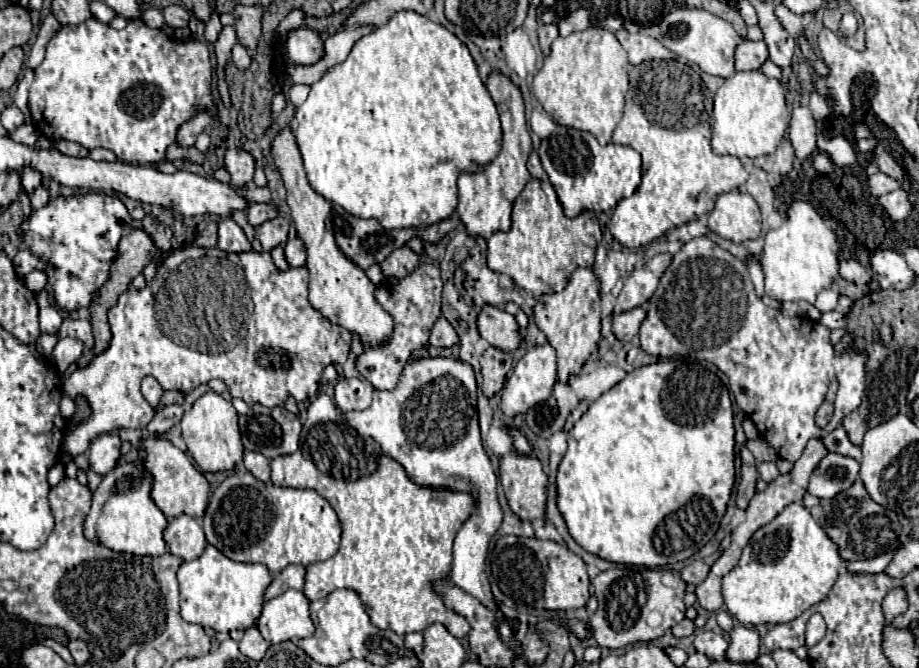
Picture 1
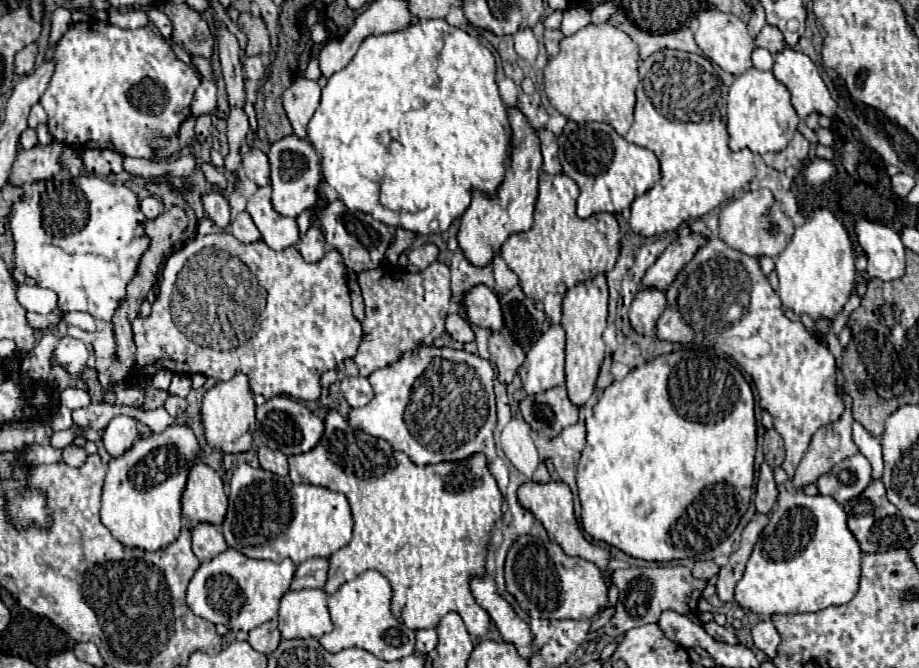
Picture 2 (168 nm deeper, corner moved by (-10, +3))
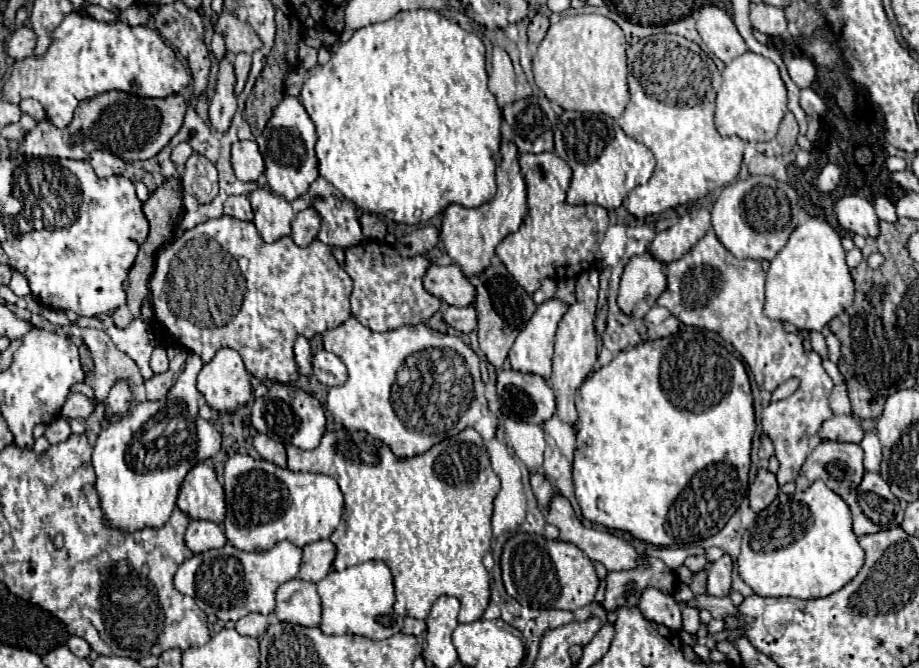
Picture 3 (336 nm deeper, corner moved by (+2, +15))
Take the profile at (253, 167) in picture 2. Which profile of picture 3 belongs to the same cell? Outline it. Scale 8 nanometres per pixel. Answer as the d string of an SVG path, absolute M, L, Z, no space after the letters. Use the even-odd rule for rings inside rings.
M238 141L232 145L232 167L240 181L256 181L264 173L264 159L256 141Z

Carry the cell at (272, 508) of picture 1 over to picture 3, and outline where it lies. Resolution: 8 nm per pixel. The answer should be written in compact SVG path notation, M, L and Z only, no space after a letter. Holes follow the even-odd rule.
M234 455L224 467L226 521L224 533L240 551L268 551L288 539L304 547L328 539L342 519L342 493L334 477L322 473L294 473L264 459Z

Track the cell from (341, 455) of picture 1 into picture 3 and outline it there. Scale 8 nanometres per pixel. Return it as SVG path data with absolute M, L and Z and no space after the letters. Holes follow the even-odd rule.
M472 427L410 459L398 459L388 445L364 431L326 431L316 449L304 451L290 445L288 469L330 475L338 481L344 493L344 515L330 537L338 549L334 561L336 571L370 559L382 559L394 575L394 609L398 615L426 619L432 603L442 595L450 595L462 603L460 623L482 619L490 603L490 575L482 559L492 547L492 499L500 491L500 479L490 467L490 457L482 437Z

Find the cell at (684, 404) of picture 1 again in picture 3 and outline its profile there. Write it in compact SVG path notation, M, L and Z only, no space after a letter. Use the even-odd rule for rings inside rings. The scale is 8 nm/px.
M680 331L656 341L646 341L630 351L620 351L608 365L594 371L576 393L576 409L578 409L578 425L576 425L576 453L574 453L574 489L576 499L580 503L582 515L588 521L600 523L610 529L628 531L632 537L642 539L652 545L690 545L704 541L716 535L728 519L740 507L746 491L748 491L748 473L750 473L750 449L752 437L756 431L754 417L754 399L750 389L750 379L744 363L722 347L712 337L704 337L702 331Z

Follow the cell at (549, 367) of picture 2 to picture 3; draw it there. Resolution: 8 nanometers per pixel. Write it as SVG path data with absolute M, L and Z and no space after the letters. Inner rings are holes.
M552 297L548 301L544 301L542 305L538 305L536 313L530 317L528 325L520 331L520 335L516 337L512 349L510 349L510 365L516 371L528 371L534 375L540 375L542 379L548 379L552 373L552 351L554 351L554 333L556 333L556 325L562 319L562 315L568 311L568 305L562 303L560 299Z

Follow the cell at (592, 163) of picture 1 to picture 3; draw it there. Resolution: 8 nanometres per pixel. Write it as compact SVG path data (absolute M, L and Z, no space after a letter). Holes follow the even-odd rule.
M564 111L554 131L554 151L572 167L572 183L568 189L570 205L600 205L604 209L618 209L626 195L636 187L648 183L654 173L652 151L628 137L620 125L608 115Z

